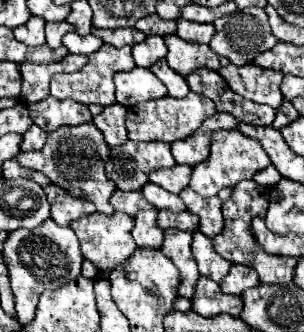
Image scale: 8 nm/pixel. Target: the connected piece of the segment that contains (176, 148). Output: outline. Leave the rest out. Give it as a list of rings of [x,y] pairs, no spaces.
[[[216,112],[212,118],[208,118],[196,134],[184,138],[184,140],[176,140],[172,142],[172,154],[174,160],[178,164],[198,164],[204,162],[210,156],[210,140],[212,140],[212,132],[220,130],[220,128],[238,128],[240,122],[228,114],[220,114]]]

